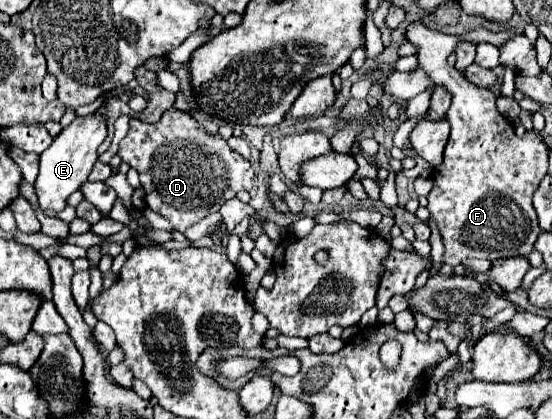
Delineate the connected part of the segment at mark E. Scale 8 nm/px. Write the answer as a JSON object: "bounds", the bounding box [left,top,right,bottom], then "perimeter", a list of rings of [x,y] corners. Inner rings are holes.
{"bounds":[35,113,105,213],"perimeter":[[[91,113],[87,117],[75,117],[75,121],[55,137],[51,147],[41,153],[41,169],[35,181],[35,193],[43,211],[51,209],[59,213],[67,207],[67,197],[73,191],[79,191],[81,185],[87,181],[93,163],[97,161],[97,147],[105,141],[105,137],[105,119],[101,117],[101,113]]]}

